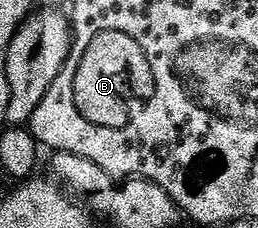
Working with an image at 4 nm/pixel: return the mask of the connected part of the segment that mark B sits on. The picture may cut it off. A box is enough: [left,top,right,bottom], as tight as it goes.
[71,34,139,132]

